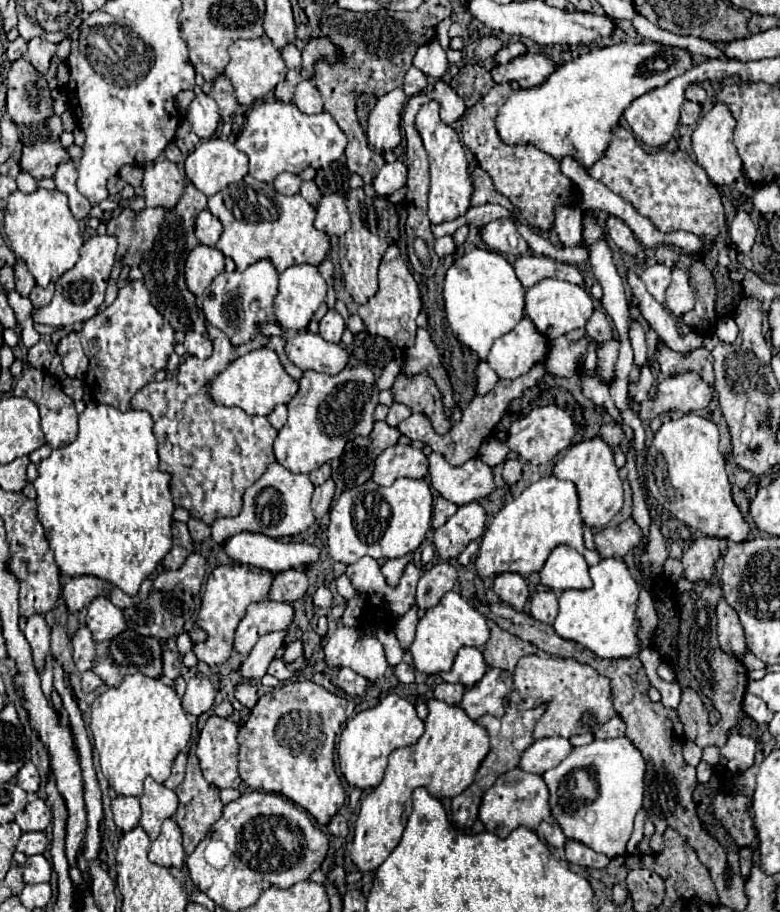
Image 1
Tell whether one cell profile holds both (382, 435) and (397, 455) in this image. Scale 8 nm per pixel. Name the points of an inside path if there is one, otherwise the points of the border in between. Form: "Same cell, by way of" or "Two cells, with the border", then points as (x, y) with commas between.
Two cells, with the border (371, 479), (377, 457), (384, 450), (387, 450), (388, 448), (391, 448), (392, 446), (395, 446), (398, 443)

